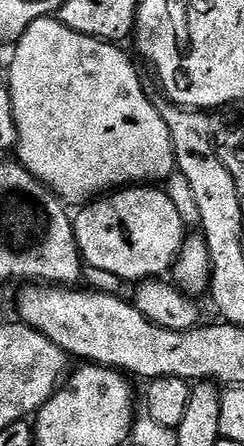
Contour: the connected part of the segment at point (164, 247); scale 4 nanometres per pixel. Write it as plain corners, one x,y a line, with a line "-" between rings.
145,183
143,185
137,185
135,187
125,187
109,192
107,195
101,195
85,204
83,208
79,210
80,214
75,214
74,224
76,226
76,246
80,249
80,256
89,265
93,265
99,270
110,271
111,274
120,276
125,283
139,283
149,279
160,279
165,276
164,273
173,268
176,263
176,258
180,255
180,248
184,246
184,238
186,236
186,230
184,230
184,217
180,214
180,209
176,206
176,201
168,193
163,193
163,188
153,187
151,184

